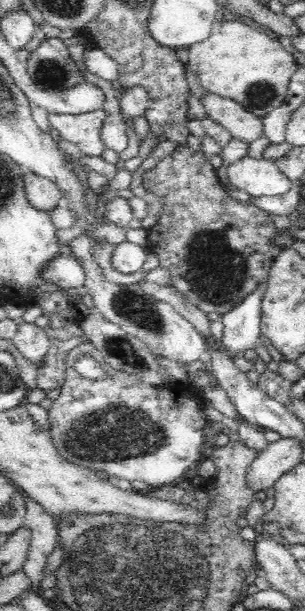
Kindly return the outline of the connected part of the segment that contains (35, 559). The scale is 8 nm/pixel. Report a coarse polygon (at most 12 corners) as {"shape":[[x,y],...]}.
{"shape":[[27,497],[24,526],[32,542],[22,570],[41,595],[45,564],[56,549],[53,515]]}

